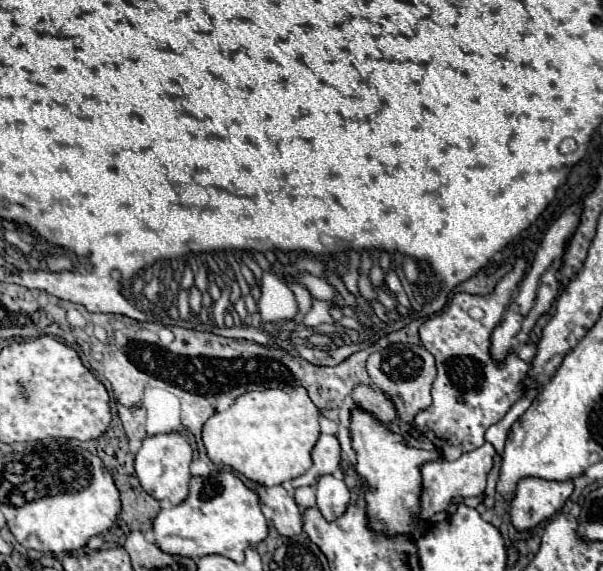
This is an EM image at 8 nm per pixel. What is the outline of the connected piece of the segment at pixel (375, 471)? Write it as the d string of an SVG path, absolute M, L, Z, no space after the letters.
M353 409L351 411L351 445L357 453L357 475L363 479L371 491L367 491L367 515L369 523L375 531L397 535L397 533L411 533L413 527L423 525L415 519L419 511L419 497L421 497L421 473L419 467L425 461L435 461L441 457L437 449L433 451L419 451L407 447L399 433L391 433L385 425L381 425L373 415Z

